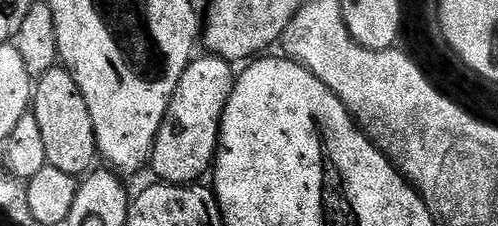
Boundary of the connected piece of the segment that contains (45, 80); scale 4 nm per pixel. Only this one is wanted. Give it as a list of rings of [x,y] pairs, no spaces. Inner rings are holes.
[[[56,66],[37,77],[32,88],[32,111],[36,114],[36,122],[40,122],[48,153],[47,165],[75,178],[85,177],[95,167],[94,160],[99,159],[98,143],[92,114],[88,114],[88,102],[84,102],[84,94],[80,94],[80,86],[76,86],[72,74]]]

